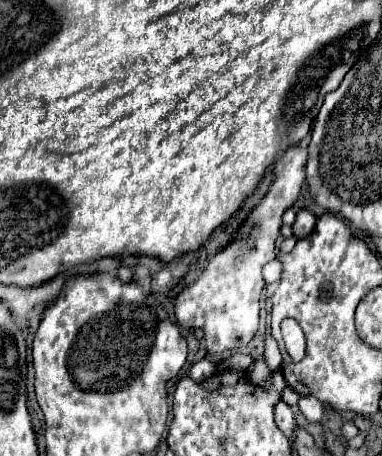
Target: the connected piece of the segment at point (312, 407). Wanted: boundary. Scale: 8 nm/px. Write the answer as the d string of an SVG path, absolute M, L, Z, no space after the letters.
M300 396L298 406L300 406L300 412L310 422L320 422L324 418L324 414L326 414L326 406L314 396Z

